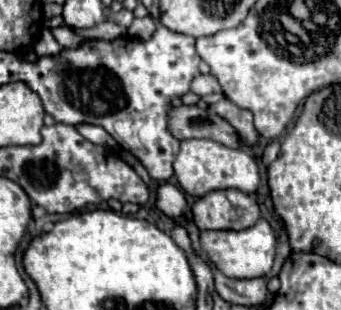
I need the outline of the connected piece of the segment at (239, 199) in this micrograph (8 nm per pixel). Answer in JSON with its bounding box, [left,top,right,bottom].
[192,189,260,231]

